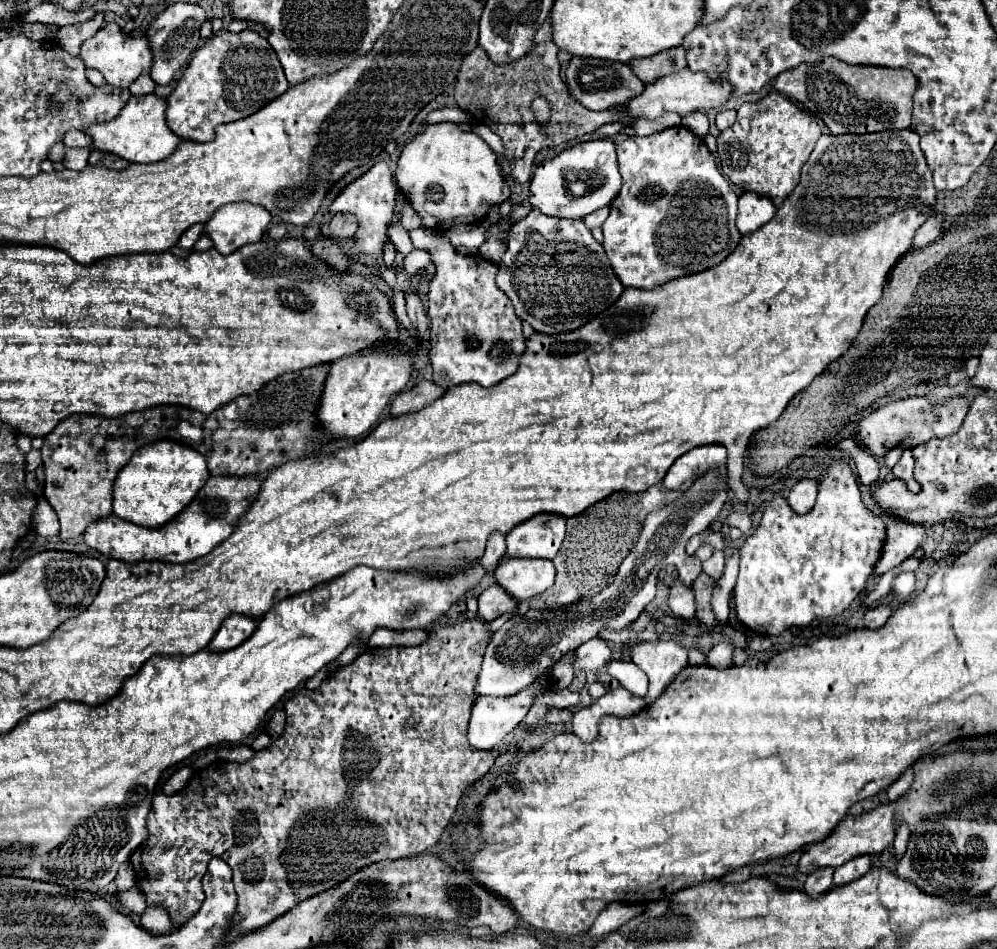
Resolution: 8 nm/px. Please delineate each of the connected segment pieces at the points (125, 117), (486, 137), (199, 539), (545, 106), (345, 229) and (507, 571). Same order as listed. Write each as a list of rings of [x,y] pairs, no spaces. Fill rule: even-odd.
[[[156,94],[146,96],[130,96],[130,102],[122,108],[118,118],[110,122],[102,122],[98,126],[90,126],[90,130],[82,130],[96,150],[116,154],[128,162],[136,164],[148,164],[158,162],[170,156],[174,148],[178,146],[180,138],[166,126],[166,100],[158,98]]]
[[[474,124],[474,126],[472,126],[472,132],[478,134],[478,136],[480,136],[480,138],[482,138],[482,140],[484,140],[484,142],[498,154],[498,164],[500,164],[500,160],[502,160],[502,150],[500,150],[502,144],[498,144],[496,134],[494,134],[488,126],[484,126],[484,124]]]
[[[210,476],[206,486],[200,490],[196,500],[184,508],[176,518],[160,528],[144,528],[138,524],[130,524],[116,514],[110,514],[98,522],[92,522],[86,528],[84,542],[108,558],[122,560],[126,564],[136,562],[174,562],[186,564],[208,554],[220,542],[224,542],[232,530],[238,526],[240,518],[252,506],[254,498],[258,496],[262,482],[258,478],[248,476]]]
[[[536,98],[532,104],[532,110],[534,110],[538,122],[542,122],[542,124],[550,118],[550,104],[544,98]]]
[[[336,214],[330,222],[330,232],[336,238],[352,238],[356,234],[358,222],[352,214]]]
[[[506,558],[494,572],[496,582],[516,600],[526,600],[548,590],[554,584],[554,576],[552,560],[542,558]]]

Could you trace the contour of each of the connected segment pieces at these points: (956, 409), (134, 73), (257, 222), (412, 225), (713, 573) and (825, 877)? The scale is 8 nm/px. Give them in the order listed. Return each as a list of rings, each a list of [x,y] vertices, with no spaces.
[[[962,396],[950,398],[938,404],[936,408],[932,408],[932,404],[926,398],[908,398],[900,402],[890,402],[858,420],[854,440],[858,440],[872,456],[882,456],[886,450],[894,448],[900,442],[906,446],[918,446],[922,442],[928,442],[930,438],[944,438],[958,432],[966,412],[968,412],[968,400]]]
[[[108,24],[100,28],[90,40],[86,40],[82,44],[80,58],[86,64],[86,68],[94,68],[102,72],[106,82],[118,88],[128,88],[140,74],[146,74],[152,68],[152,56],[150,56],[150,46],[148,46],[146,36],[144,34],[140,36],[124,34],[120,32],[118,24]]]
[[[234,202],[218,208],[208,224],[204,224],[204,234],[212,240],[220,254],[232,254],[244,244],[258,242],[270,224],[270,214],[258,204]]]
[[[409,204],[403,206],[401,223],[408,231],[422,227],[420,217]]]
[[[714,550],[712,556],[702,563],[702,569],[705,574],[714,581],[719,580],[725,569],[725,558],[721,550]]]
[[[820,868],[812,874],[808,874],[806,884],[804,884],[806,894],[814,896],[814,898],[818,898],[820,894],[824,894],[830,888],[832,888],[832,870],[830,868]]]

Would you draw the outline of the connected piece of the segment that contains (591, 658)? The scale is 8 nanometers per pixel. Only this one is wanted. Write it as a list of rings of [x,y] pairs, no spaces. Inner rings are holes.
[[[592,638],[590,642],[586,642],[574,650],[574,664],[572,666],[576,670],[584,668],[590,672],[598,672],[608,662],[610,662],[610,648],[604,644],[604,640]]]

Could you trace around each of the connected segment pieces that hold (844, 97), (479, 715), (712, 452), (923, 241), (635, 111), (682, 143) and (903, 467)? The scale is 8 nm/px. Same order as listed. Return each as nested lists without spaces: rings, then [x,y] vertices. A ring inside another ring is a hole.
[[[822,58],[782,72],[774,80],[774,88],[818,116],[832,134],[868,134],[910,128],[916,78],[904,68],[850,66],[836,58]]]
[[[542,670],[542,674],[530,684],[530,688],[520,690],[518,694],[512,694],[510,698],[496,698],[496,696],[480,696],[478,702],[472,708],[472,718],[468,724],[468,740],[478,750],[492,750],[494,744],[498,744],[506,734],[510,734],[528,714],[530,702],[534,702],[534,690],[538,690],[538,682],[546,678],[546,674],[552,676],[552,670]]]
[[[708,444],[708,446],[698,446],[684,456],[680,456],[672,468],[668,470],[666,478],[662,484],[668,490],[680,488],[682,482],[690,480],[692,476],[704,476],[708,470],[714,470],[718,466],[726,464],[726,448],[720,444]]]
[[[936,212],[918,228],[914,242],[912,242],[912,248],[924,248],[924,246],[932,244],[934,240],[940,238],[942,230],[944,230],[944,216],[942,216],[942,212]]]
[[[686,68],[686,70],[680,70],[666,78],[660,78],[654,84],[646,84],[644,92],[638,98],[630,98],[630,102],[626,102],[622,106],[614,106],[614,108],[622,110],[622,112],[632,112],[632,116],[642,116],[642,118],[658,118],[662,112],[676,112],[680,116],[686,116],[700,108],[704,108],[704,110],[718,108],[728,98],[730,98],[730,86],[726,80],[712,82],[704,72],[698,74],[698,72],[690,72]]]
[[[674,126],[652,136],[632,136],[616,144],[622,190],[610,204],[610,214],[602,224],[604,250],[624,286],[654,288],[668,280],[702,272],[720,264],[740,242],[736,228],[738,196],[720,174],[704,140],[684,126]]]
[[[906,450],[902,454],[900,462],[892,468],[892,474],[894,474],[894,478],[904,480],[904,482],[908,482],[908,480],[914,478],[914,456],[912,456],[912,450]]]

